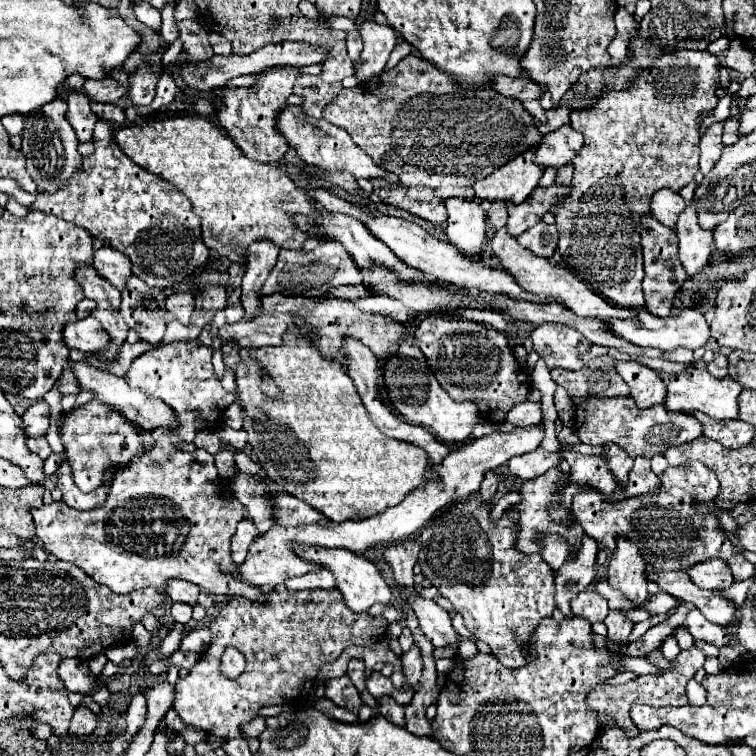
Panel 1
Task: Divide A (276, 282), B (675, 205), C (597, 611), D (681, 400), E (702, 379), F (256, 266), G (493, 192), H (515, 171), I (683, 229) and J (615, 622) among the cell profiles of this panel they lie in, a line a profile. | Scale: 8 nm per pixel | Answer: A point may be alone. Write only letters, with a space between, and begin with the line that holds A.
A
B
C
D E
F
G H
I
J

